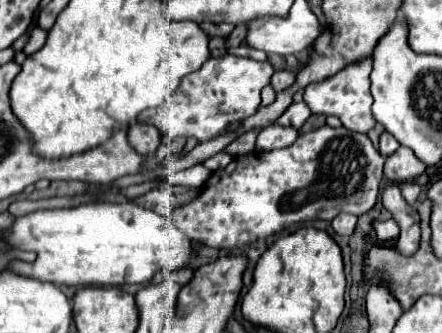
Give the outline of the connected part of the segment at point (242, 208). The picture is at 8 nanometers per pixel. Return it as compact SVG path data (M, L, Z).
M323 125L321 129L299 135L297 141L289 147L233 157L233 161L227 167L211 173L207 183L201 187L201 193L193 201L177 207L171 219L177 229L181 229L189 239L197 243L227 253L239 251L259 239L277 235L295 223L305 223L315 219L331 221L341 211L351 215L361 215L369 211L379 195L379 183L383 179L383 163L385 159L373 147L371 139L365 133L355 133L345 127L335 129Z

